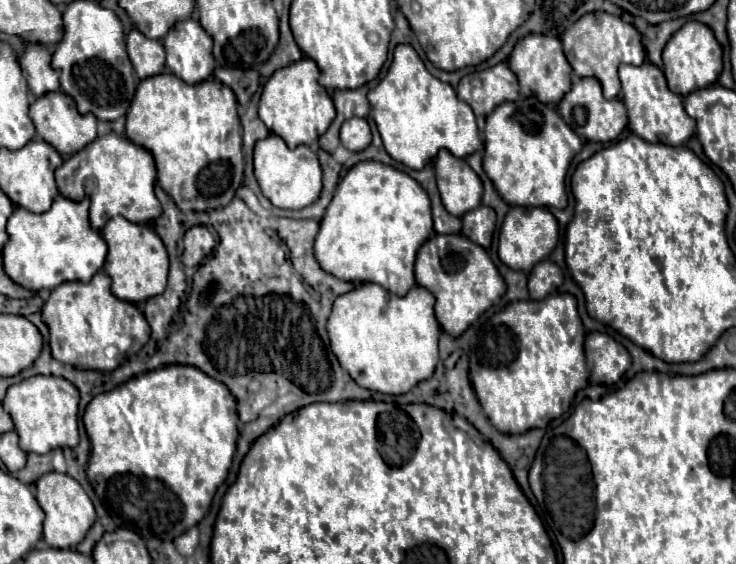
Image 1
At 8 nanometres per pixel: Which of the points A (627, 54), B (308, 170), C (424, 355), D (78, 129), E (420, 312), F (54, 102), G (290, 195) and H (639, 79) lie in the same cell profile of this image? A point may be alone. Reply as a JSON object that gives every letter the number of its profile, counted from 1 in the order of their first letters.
{"A":1,"B":2,"C":3,"D":4,"E":3,"F":4,"G":2,"H":5}

